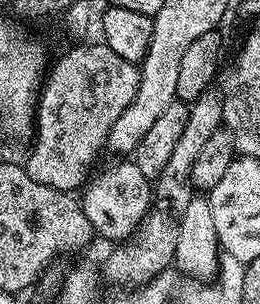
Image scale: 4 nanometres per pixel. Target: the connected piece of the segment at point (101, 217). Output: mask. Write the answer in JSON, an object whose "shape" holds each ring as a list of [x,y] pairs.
{"shape":[[[115,161],[112,167],[104,169],[103,175],[97,175],[81,191],[81,206],[92,232],[107,239],[130,240],[151,211],[152,180],[147,179],[133,161]]]}

